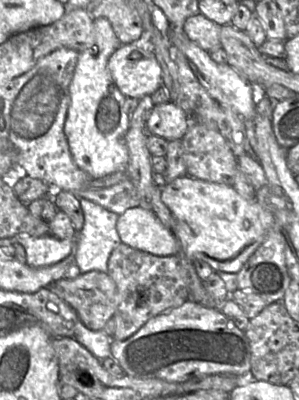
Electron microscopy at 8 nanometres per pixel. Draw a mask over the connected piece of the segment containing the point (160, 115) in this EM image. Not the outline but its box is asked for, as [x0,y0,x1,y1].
[146,101,189,141]

